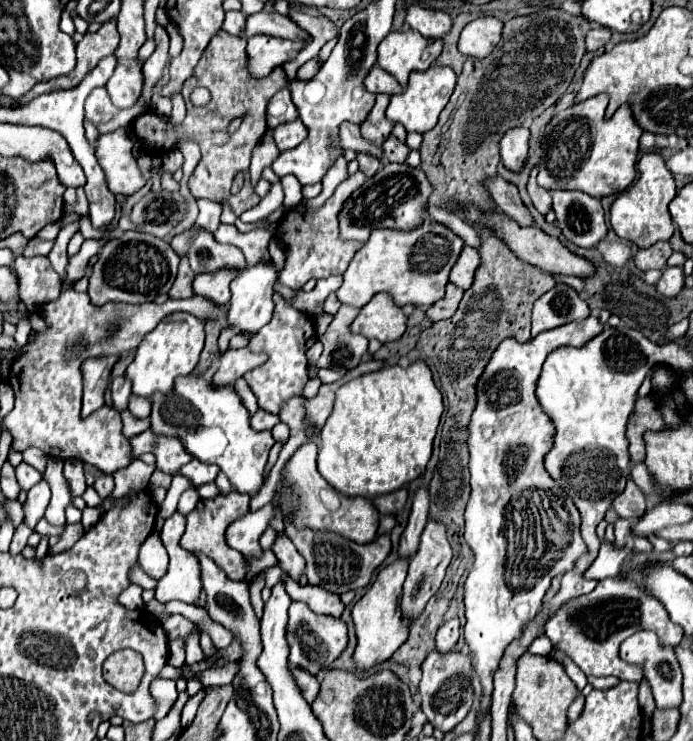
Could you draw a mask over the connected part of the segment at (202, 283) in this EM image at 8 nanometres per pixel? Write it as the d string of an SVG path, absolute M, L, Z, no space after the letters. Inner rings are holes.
M216 271L214 275L196 275L192 281L192 291L196 297L212 301L216 307L222 307L230 299L230 281L234 275L230 271Z

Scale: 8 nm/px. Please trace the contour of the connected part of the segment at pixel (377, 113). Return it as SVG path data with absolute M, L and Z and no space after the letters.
M376 95L376 105L370 111L370 115L366 117L366 123L360 127L364 139L370 139L372 143L378 143L378 145L382 145L386 141L386 137L390 135L390 131L394 127L384 115L388 103L390 103L390 95Z

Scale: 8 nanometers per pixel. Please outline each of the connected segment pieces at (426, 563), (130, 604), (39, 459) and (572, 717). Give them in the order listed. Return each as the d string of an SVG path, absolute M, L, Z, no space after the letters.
M430 517L424 527L424 533L422 533L420 547L418 547L416 555L410 559L408 579L404 583L404 597L402 597L402 613L404 615L410 615L410 619L416 619L422 613L422 607L426 607L428 599L438 591L450 559L452 559L452 547L446 539L446 527L442 521Z
M130 585L125 591L121 593L118 601L127 609L141 609L144 606L142 600L143 589L137 585Z
M32 447L32 449L22 451L22 461L24 461L24 463L28 463L30 467L34 467L38 473L44 473L48 457L46 457L42 451L38 451L38 449L34 449L34 447Z
M579 694L574 702L570 705L567 711L567 721L568 723L572 723L580 717L582 713L582 709L585 705L585 697L582 694Z

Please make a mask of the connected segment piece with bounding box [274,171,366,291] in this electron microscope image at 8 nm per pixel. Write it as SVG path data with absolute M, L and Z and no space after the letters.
M358 171L356 175L350 175L344 183L340 183L334 191L334 195L320 207L320 209L308 209L302 203L288 209L282 219L278 221L278 227L274 231L274 237L280 241L280 245L286 251L286 263L284 269L280 271L280 281L298 291L302 289L310 279L324 279L330 275L342 275L356 255L356 251L362 247L360 241L346 241L340 237L340 227L338 227L338 213L342 211L342 205L346 199L362 187L366 181L364 173Z

